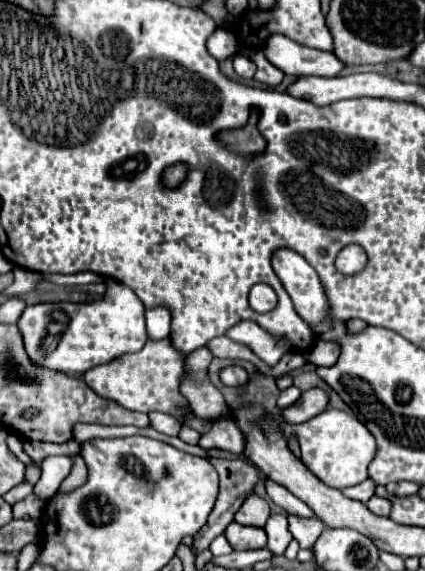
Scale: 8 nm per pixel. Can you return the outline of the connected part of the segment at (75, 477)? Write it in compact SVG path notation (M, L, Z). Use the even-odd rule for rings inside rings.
M72 455L70 457L72 459L72 471L70 471L70 475L62 481L62 485L60 485L60 489L76 489L76 487L80 487L84 481L86 481L86 465L84 465L84 459L80 457L80 455Z

